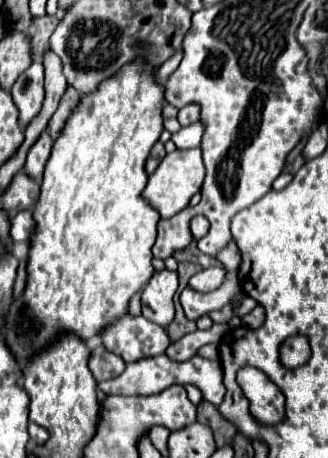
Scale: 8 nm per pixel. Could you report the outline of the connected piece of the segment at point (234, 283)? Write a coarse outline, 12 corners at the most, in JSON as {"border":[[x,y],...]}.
{"border":[[236,272],[214,292],[184,288],[180,302],[186,318],[198,318],[226,306],[240,292]]}

